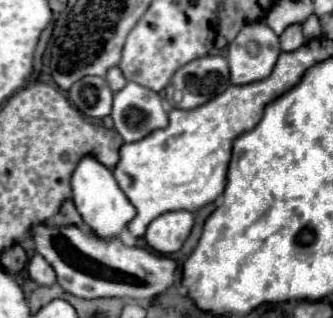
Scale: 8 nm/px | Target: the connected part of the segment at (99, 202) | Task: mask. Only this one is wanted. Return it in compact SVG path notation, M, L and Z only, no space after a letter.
M86 154L78 160L70 184L72 184L72 200L80 216L96 234L100 234L100 238L118 236L126 228L126 224L136 216L136 208L128 202L128 198L116 184L112 172L94 154Z

